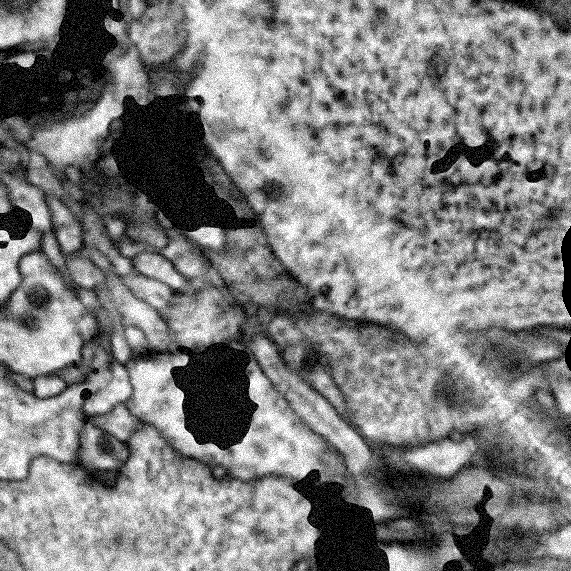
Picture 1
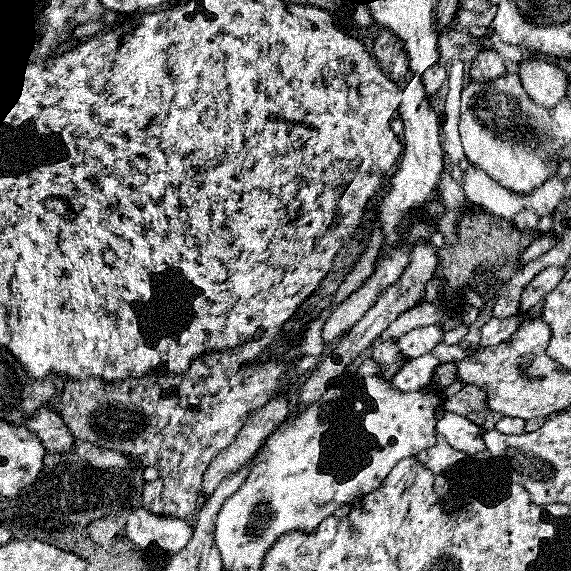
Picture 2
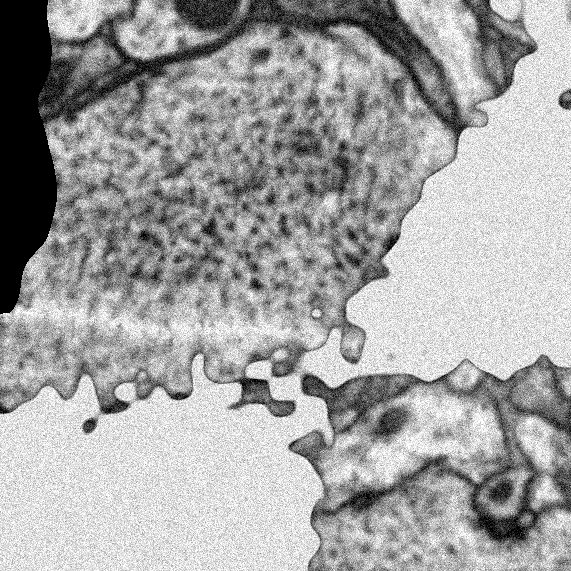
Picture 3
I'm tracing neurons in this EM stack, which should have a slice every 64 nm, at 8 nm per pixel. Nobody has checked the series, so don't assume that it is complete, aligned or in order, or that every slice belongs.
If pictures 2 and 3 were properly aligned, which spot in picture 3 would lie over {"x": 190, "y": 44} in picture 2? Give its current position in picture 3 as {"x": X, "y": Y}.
{"x": 217, "y": 90}

